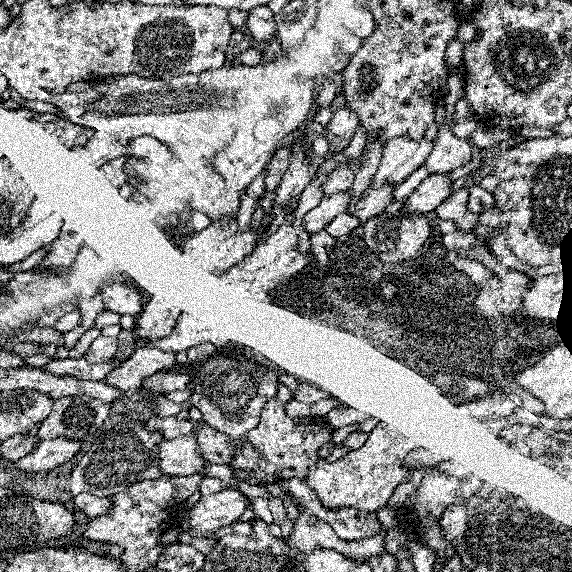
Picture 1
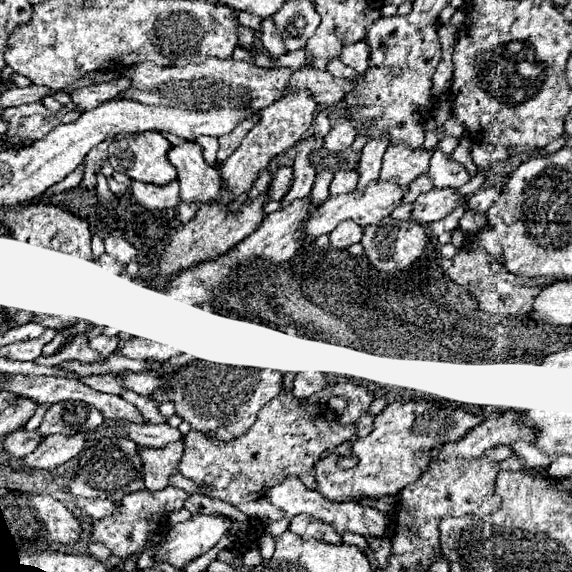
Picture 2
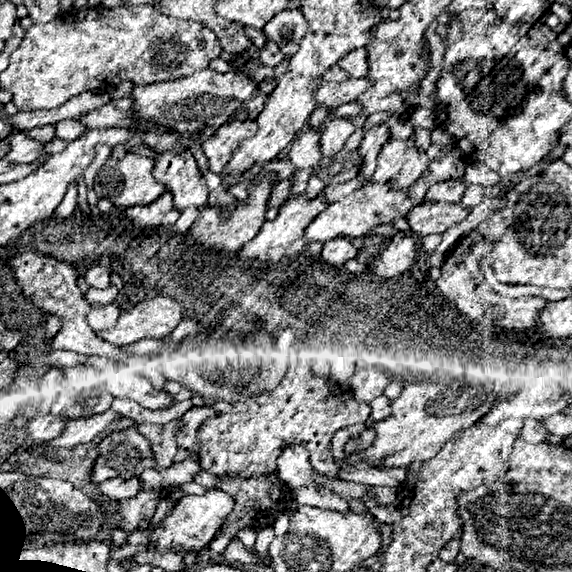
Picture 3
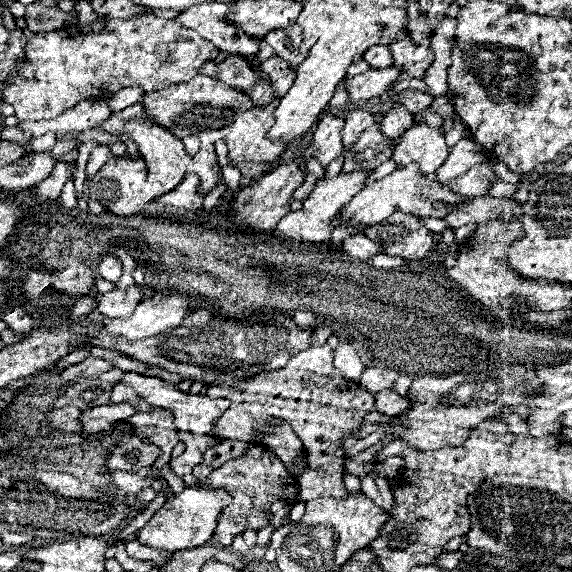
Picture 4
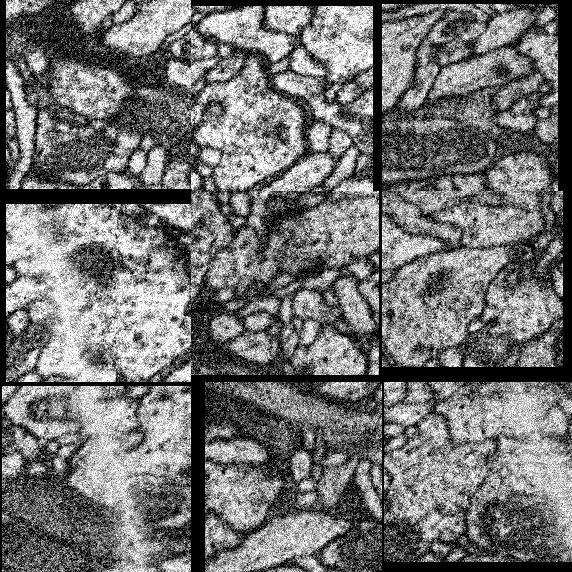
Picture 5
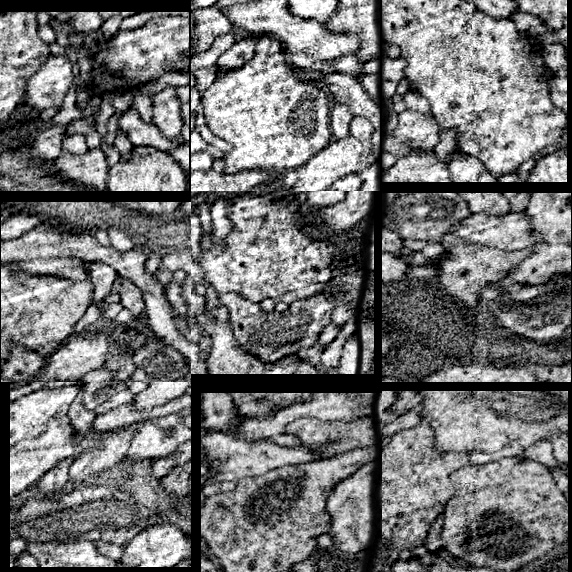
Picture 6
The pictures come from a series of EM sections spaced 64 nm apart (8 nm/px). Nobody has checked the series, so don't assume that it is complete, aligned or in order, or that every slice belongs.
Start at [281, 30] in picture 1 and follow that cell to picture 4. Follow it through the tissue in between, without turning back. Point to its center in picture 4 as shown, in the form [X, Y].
[286, 42]

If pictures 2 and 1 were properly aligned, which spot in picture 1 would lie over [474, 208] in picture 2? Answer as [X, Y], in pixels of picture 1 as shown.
[481, 193]

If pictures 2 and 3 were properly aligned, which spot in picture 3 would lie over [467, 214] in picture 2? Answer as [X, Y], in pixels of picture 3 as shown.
[456, 228]

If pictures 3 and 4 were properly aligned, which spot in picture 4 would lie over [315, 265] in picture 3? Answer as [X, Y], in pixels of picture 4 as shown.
[333, 257]

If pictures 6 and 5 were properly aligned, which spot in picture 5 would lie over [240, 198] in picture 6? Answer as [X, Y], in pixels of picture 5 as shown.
[53, 17]

